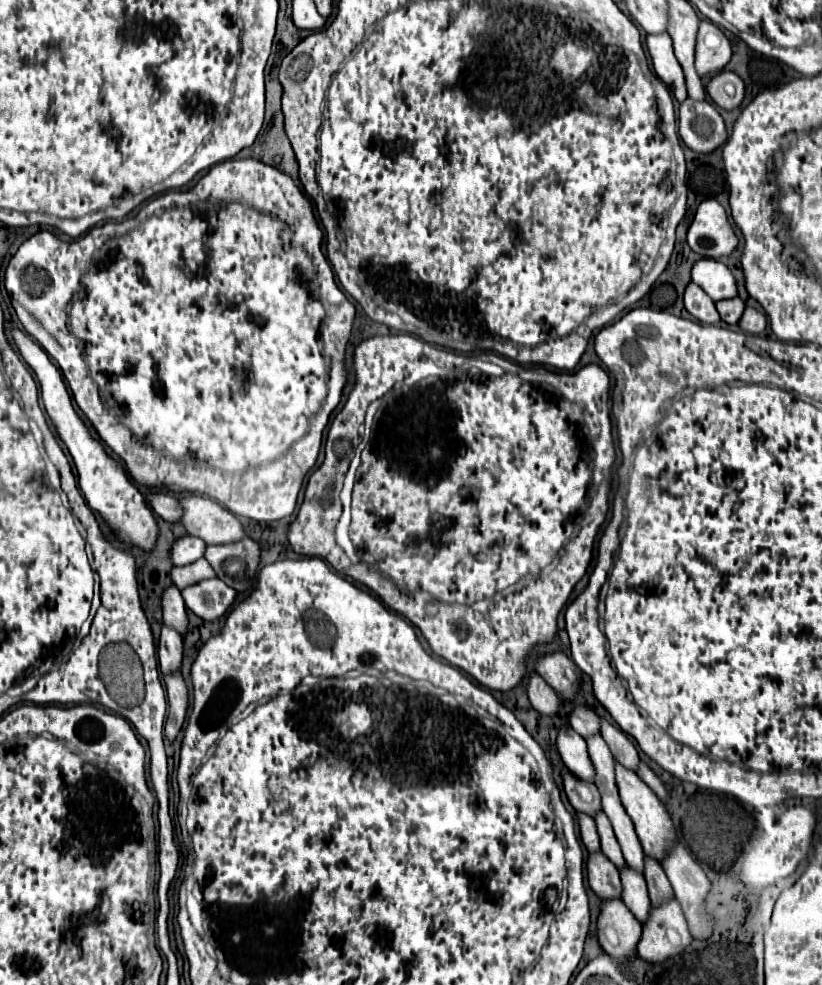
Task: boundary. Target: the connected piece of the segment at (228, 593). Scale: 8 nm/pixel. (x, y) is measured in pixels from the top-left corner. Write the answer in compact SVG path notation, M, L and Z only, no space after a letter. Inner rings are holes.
M202 580L182 590L186 606L204 620L222 618L236 600L236 590L226 586L222 580Z

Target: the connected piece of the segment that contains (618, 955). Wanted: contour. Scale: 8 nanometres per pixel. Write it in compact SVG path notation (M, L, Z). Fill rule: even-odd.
M604 900L602 912L598 916L598 938L606 954L620 962L636 958L640 930L642 924L636 922L622 900Z

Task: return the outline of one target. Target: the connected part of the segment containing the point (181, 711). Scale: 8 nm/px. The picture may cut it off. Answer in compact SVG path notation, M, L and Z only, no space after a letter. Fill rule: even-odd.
M180 674L166 676L164 682L166 682L166 690L168 690L168 718L166 718L164 734L170 742L174 742L184 726L184 720L186 720L188 688Z

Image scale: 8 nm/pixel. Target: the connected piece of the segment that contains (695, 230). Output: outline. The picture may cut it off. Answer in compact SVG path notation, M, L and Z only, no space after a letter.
M714 198L704 200L688 228L688 244L706 258L730 256L738 246L738 236L728 222L728 214Z

